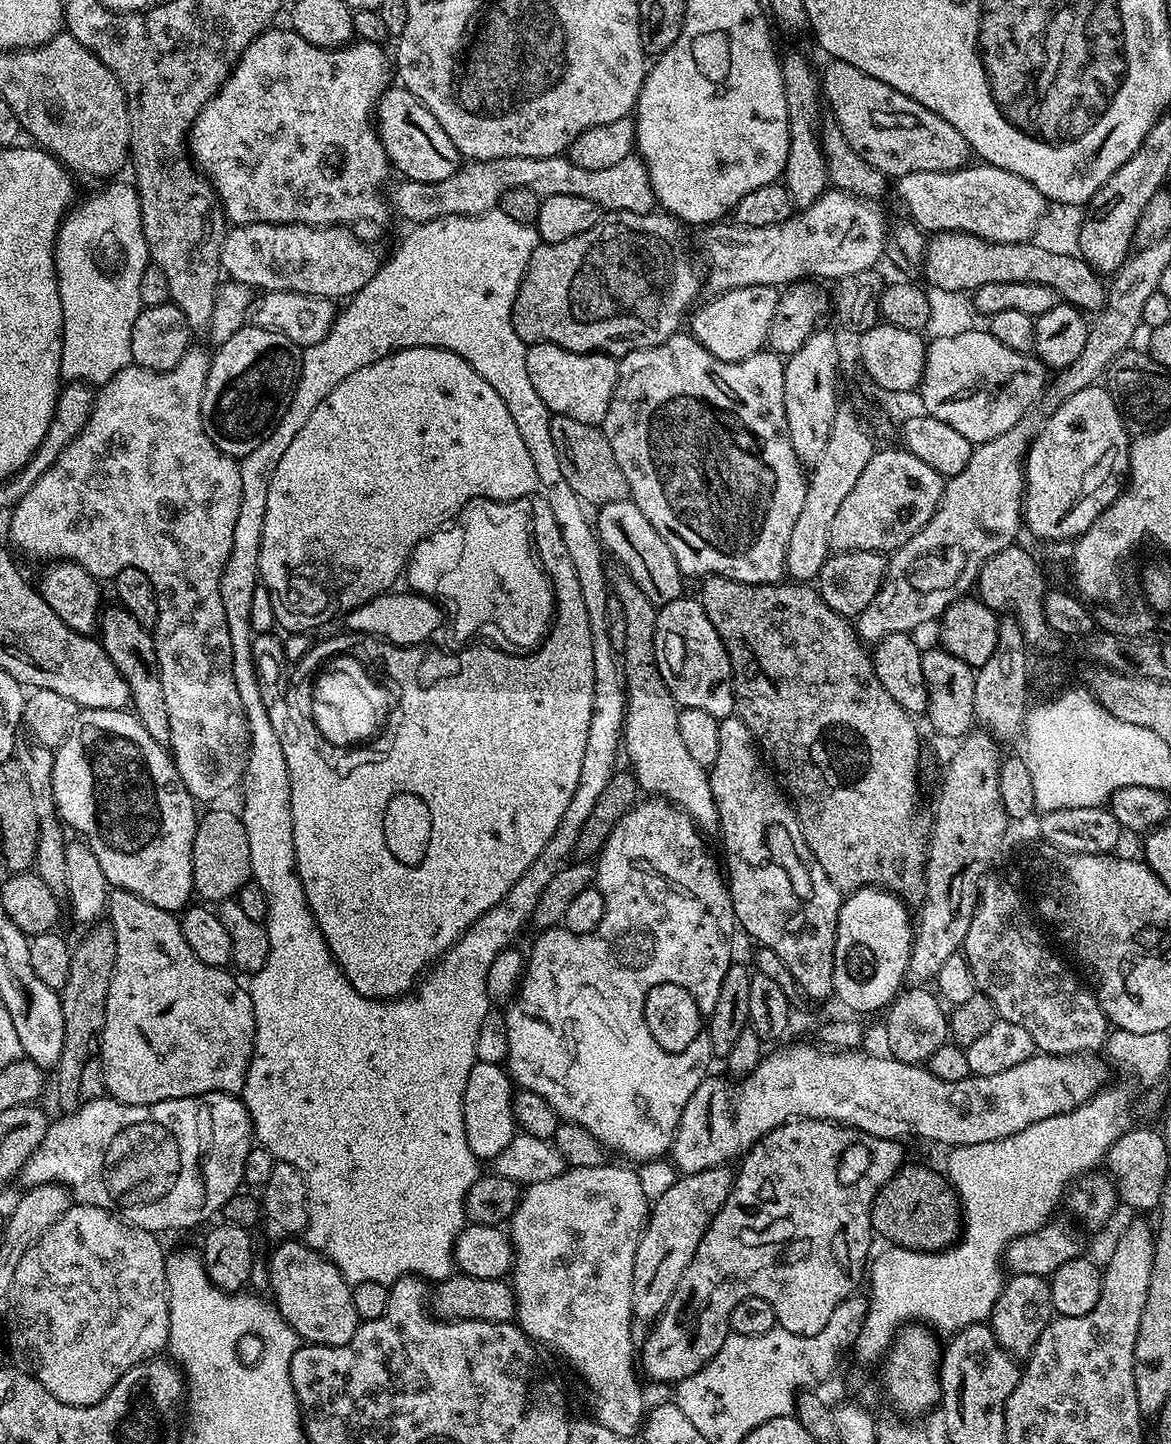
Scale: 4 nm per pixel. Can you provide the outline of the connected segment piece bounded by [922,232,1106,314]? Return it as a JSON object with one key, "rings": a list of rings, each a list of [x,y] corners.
{"rings":[[[937,232],[927,241],[922,265],[922,276],[929,280],[933,288],[944,291],[958,291],[971,294],[982,286],[990,286],[990,282],[1034,282],[1038,286],[1050,286],[1066,304],[1073,304],[1085,314],[1099,313],[1106,299],[1106,284],[1101,273],[1091,268],[1083,256],[1053,254],[1042,250],[1035,242],[1014,244],[1010,242],[990,242],[978,238],[969,232]]]}

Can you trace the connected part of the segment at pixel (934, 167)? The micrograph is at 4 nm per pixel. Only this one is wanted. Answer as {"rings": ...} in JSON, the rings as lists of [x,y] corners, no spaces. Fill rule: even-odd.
{"rings":[[[829,59],[827,63],[824,72],[822,68],[822,96],[827,107],[828,104],[832,107],[831,119],[835,120],[853,150],[883,176],[899,178],[911,172],[953,172],[969,163],[970,149],[966,138],[962,138],[946,118],[934,114],[934,110],[926,110],[926,106],[894,90],[894,86],[886,86],[886,82],[878,82],[878,78],[862,74],[862,70],[850,66],[850,62]]]}

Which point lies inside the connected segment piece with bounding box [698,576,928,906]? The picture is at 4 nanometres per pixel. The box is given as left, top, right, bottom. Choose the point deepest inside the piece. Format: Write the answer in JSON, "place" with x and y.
{"place":[850,756]}

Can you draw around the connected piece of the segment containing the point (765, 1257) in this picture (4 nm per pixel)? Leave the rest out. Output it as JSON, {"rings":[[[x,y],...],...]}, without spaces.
{"rings":[[[797,1118],[778,1126],[772,1132],[766,1133],[753,1148],[748,1149],[739,1161],[739,1164],[741,1163],[740,1172],[738,1168],[732,1182],[732,1189],[722,1206],[722,1210],[718,1210],[718,1214],[710,1222],[702,1242],[698,1242],[698,1250],[694,1254],[690,1266],[686,1266],[686,1274],[682,1274],[670,1302],[662,1310],[660,1317],[651,1325],[652,1333],[645,1338],[644,1344],[642,1340],[642,1351],[639,1353],[638,1360],[642,1365],[642,1372],[644,1368],[645,1373],[643,1372],[643,1375],[645,1377],[648,1375],[652,1380],[672,1380],[671,1382],[695,1377],[696,1373],[706,1367],[714,1358],[714,1354],[722,1348],[722,1342],[730,1334],[728,1326],[730,1310],[734,1310],[734,1306],[738,1306],[738,1302],[742,1302],[742,1298],[750,1298],[751,1296],[766,1298],[766,1302],[770,1302],[770,1306],[774,1306],[777,1325],[790,1330],[790,1334],[798,1334],[799,1336],[818,1334],[818,1330],[822,1330],[822,1326],[826,1326],[826,1322],[830,1322],[830,1314],[834,1314],[838,1305],[853,1295],[859,1289],[856,1287],[862,1284],[865,1279],[866,1269],[870,1264],[870,1253],[873,1251],[872,1240],[874,1241],[872,1200],[882,1185],[905,1163],[906,1157],[898,1145],[896,1140],[871,1136],[858,1131],[857,1128],[834,1124],[827,1120]]]}

